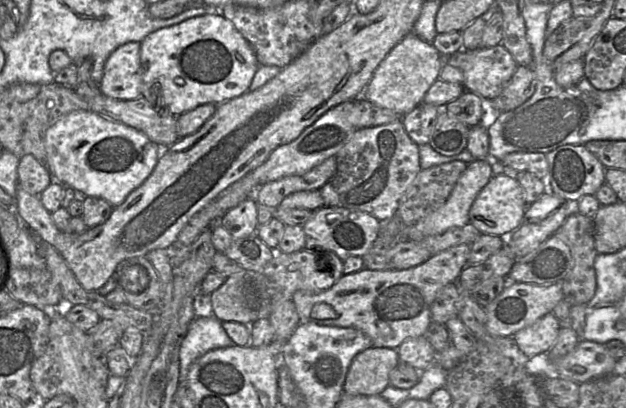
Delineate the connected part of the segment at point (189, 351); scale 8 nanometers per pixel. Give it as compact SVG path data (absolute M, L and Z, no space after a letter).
M215 317L195 318L182 339L179 350L179 386L186 386L191 365L207 352L236 346Z

